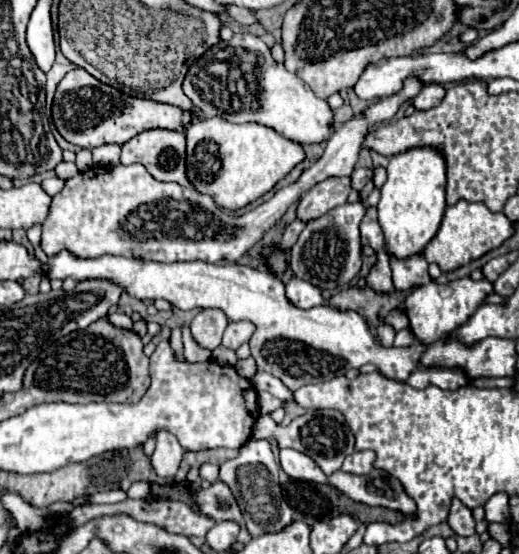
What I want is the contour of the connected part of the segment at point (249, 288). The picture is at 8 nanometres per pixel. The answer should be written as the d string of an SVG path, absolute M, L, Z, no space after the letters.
M63 250L57 256L51 258L49 264L49 278L73 278L73 280L87 280L87 278L109 278L119 286L125 286L127 292L139 300L169 300L173 306L181 310L191 310L191 308L221 308L231 322L253 322L255 332L249 340L251 346L251 356L257 360L257 368L273 374L279 378L291 392L297 390L299 386L311 384L311 382L325 382L335 376L343 376L349 368L361 368L363 364L371 362L375 364L383 376L391 380L407 380L407 376L419 368L419 356L425 350L423 344L415 344L409 348L383 348L377 338L373 338L369 326L357 312L341 312L331 306L315 306L309 310L299 310L291 306L285 298L285 286L279 278L275 278L271 272L259 272L249 266L241 264L227 264L227 266L217 266L201 260L193 262L173 262L173 264L161 264L161 262L143 262L143 260L129 260L121 256L101 256L95 260L81 260L75 258L71 252Z

